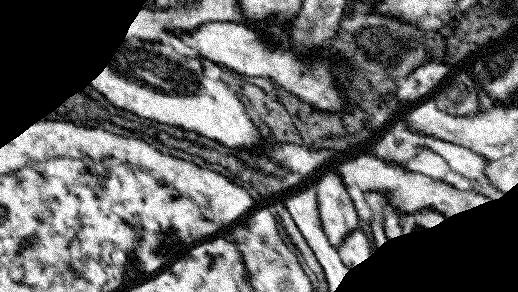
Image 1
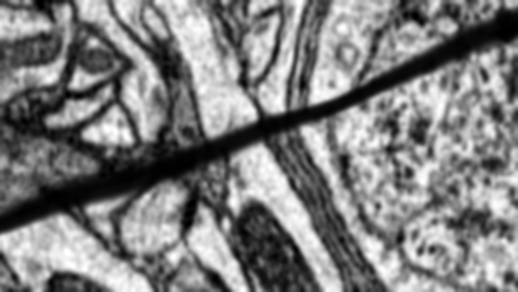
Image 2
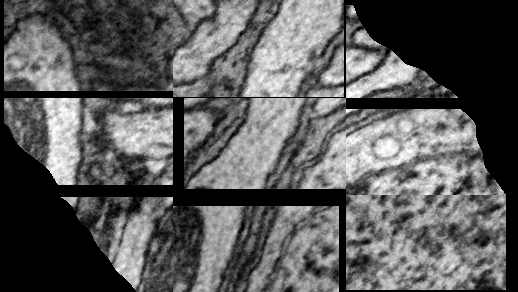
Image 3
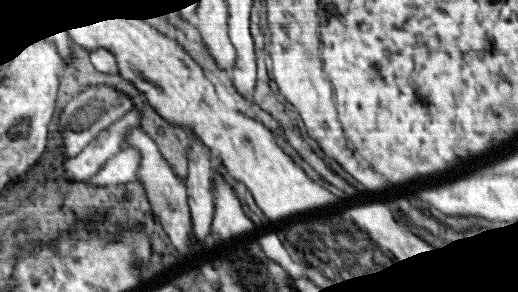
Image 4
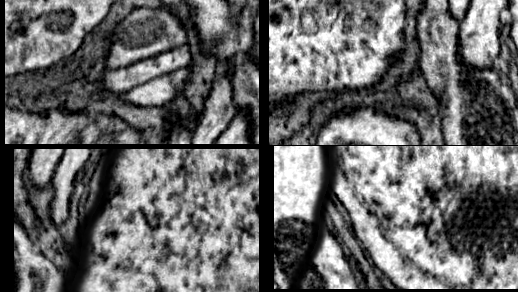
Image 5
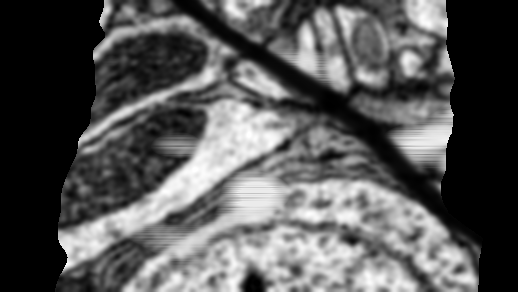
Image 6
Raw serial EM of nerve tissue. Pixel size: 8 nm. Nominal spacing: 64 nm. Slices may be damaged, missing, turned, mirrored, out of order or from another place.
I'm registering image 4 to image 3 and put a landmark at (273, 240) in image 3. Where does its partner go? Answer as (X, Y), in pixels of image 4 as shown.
(356, 175)

